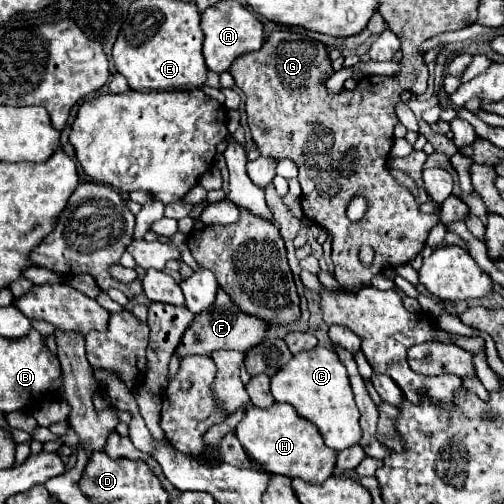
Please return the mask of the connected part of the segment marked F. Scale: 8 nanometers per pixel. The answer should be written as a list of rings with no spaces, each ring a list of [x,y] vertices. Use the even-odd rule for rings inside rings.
[[[219,289],[217,299],[211,305],[211,309],[195,315],[193,323],[189,325],[189,329],[185,331],[185,335],[181,339],[181,345],[177,347],[177,355],[183,359],[187,355],[211,355],[213,351],[219,351],[219,349],[225,349],[225,351],[233,349],[233,351],[245,353],[247,349],[251,349],[263,341],[265,331],[267,331],[267,323],[263,323],[261,319],[257,321],[257,317],[253,317],[253,315],[241,313],[239,307],[233,305],[229,295],[223,289]]]

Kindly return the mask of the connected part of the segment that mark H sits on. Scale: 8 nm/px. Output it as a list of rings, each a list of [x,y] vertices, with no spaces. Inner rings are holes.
[[[275,403],[267,409],[249,405],[243,419],[235,427],[235,435],[251,461],[269,473],[303,479],[307,483],[321,483],[335,473],[337,453],[333,453],[321,441],[321,433],[311,421],[299,417],[297,411],[287,403]]]

